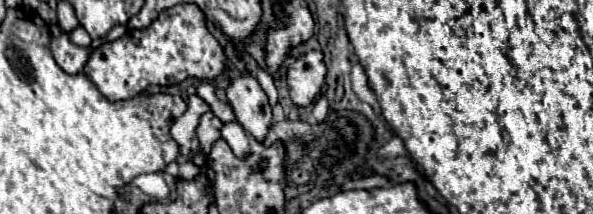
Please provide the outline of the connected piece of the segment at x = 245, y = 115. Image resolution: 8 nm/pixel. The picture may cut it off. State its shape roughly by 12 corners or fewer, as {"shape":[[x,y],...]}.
{"shape":[[250,73],[232,79],[226,95],[236,121],[262,143],[274,121]]}

